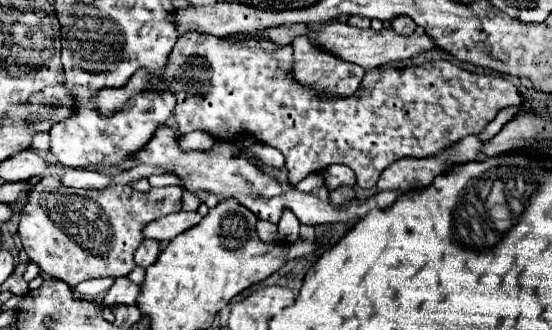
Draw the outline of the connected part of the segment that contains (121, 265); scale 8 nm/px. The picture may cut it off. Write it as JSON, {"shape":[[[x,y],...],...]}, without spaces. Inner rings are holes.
{"shape":[[[45,177],[39,181],[29,193],[27,205],[21,211],[19,221],[19,237],[23,241],[23,249],[29,259],[39,265],[43,273],[49,277],[61,279],[71,287],[77,287],[81,281],[97,279],[97,277],[123,277],[129,275],[135,267],[133,253],[143,243],[143,227],[159,217],[181,211],[181,187],[161,187],[151,189],[149,193],[139,193],[129,185],[109,185],[101,191],[97,189],[71,189],[57,183],[55,177]]]}

